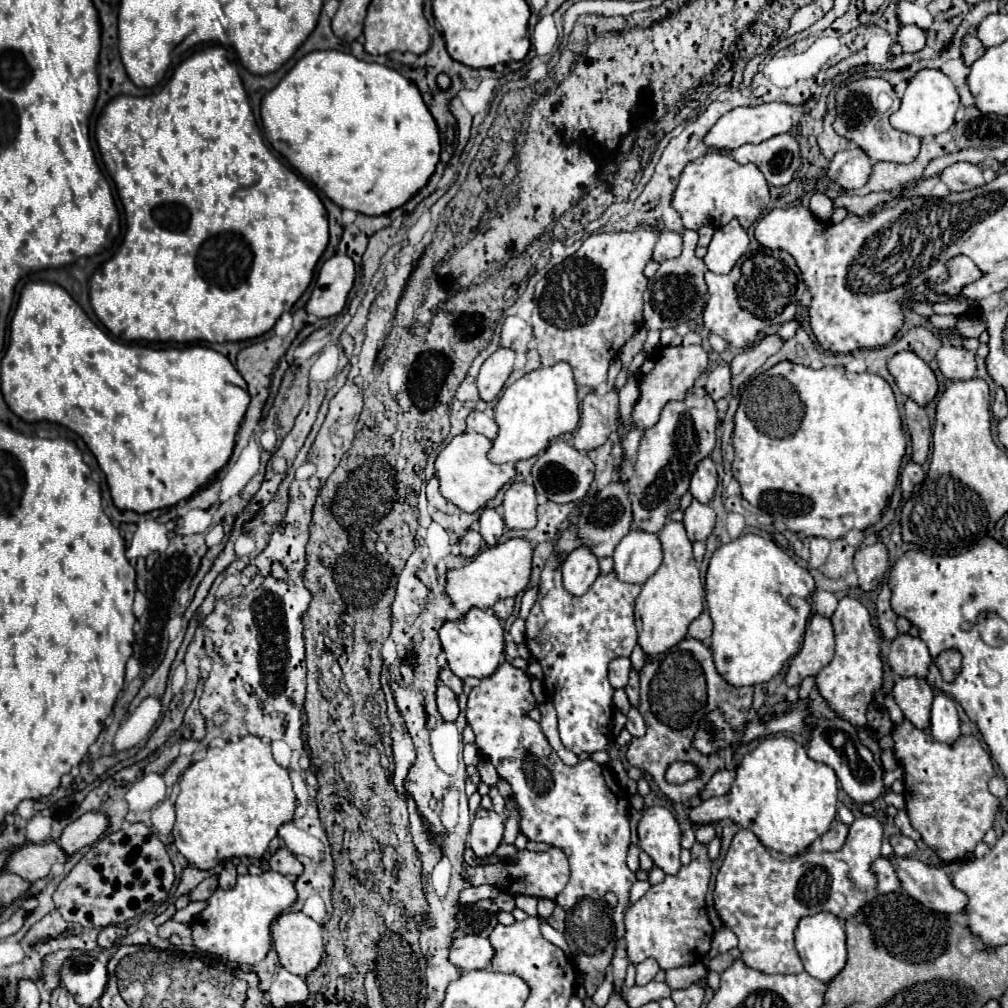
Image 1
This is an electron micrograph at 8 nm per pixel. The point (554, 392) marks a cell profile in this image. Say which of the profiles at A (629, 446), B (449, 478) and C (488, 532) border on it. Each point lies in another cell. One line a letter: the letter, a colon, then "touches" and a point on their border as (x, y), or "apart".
A: apart
B: touches (494, 462)
C: apart

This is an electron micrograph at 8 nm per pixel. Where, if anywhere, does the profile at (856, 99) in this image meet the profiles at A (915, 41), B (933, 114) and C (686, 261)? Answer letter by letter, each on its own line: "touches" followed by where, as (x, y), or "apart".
A: apart
B: touches (899, 129)
C: apart

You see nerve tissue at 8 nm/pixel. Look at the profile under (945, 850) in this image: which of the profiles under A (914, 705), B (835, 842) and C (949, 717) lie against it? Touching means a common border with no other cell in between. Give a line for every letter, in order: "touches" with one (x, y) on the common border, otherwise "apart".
A: touches (915, 725)
B: apart
C: touches (942, 742)

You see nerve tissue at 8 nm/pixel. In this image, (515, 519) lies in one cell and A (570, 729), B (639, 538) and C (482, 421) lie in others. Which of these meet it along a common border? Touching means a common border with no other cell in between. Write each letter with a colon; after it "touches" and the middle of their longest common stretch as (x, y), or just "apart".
A: apart
B: apart
C: apart

